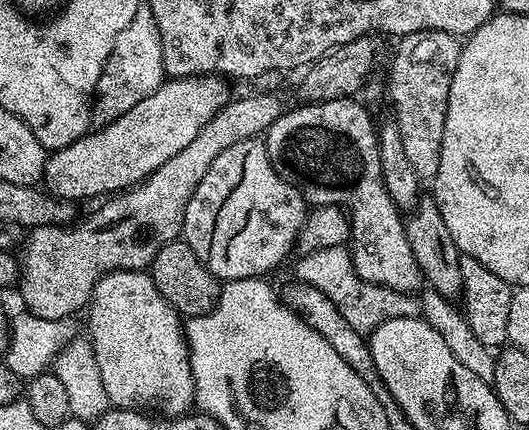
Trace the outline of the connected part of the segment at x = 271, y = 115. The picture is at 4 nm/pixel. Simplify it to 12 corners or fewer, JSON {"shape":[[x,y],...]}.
{"shape":[[279,93],[228,100],[150,177],[88,221],[36,225],[26,312],[70,318],[115,269],[180,240],[221,151],[266,134]]}

